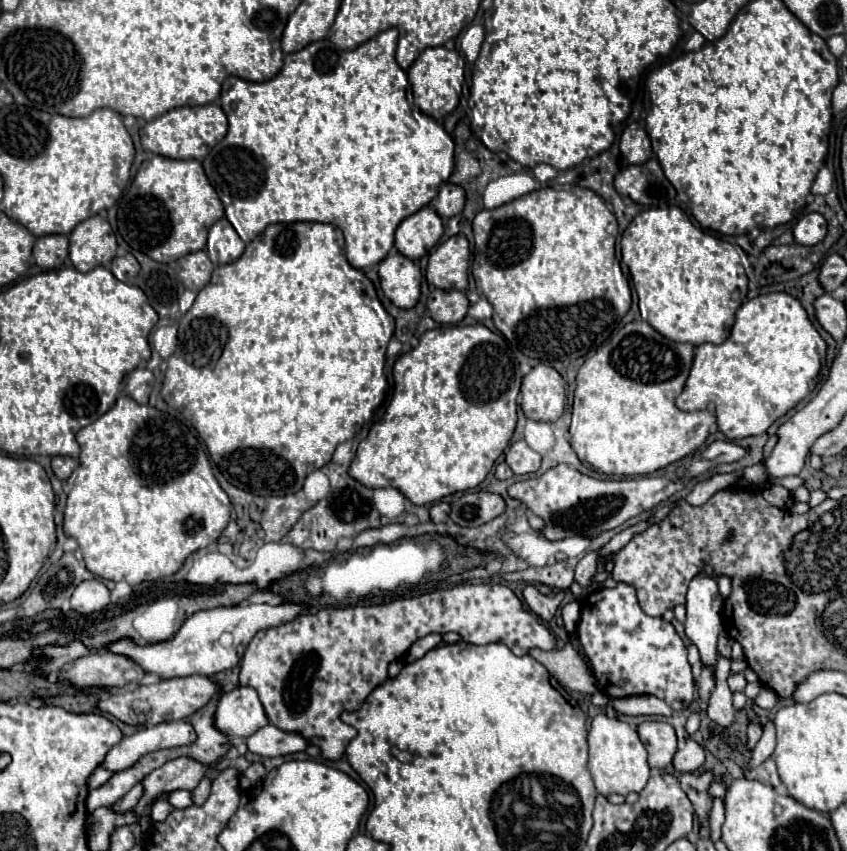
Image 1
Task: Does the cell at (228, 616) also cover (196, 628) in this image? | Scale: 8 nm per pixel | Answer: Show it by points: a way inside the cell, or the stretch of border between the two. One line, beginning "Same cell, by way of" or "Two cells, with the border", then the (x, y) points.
Same cell, by way of (212, 624)

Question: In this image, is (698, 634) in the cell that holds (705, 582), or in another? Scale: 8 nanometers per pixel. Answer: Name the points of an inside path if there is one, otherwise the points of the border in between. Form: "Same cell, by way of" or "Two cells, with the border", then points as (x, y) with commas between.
Same cell, by way of (702, 630)

